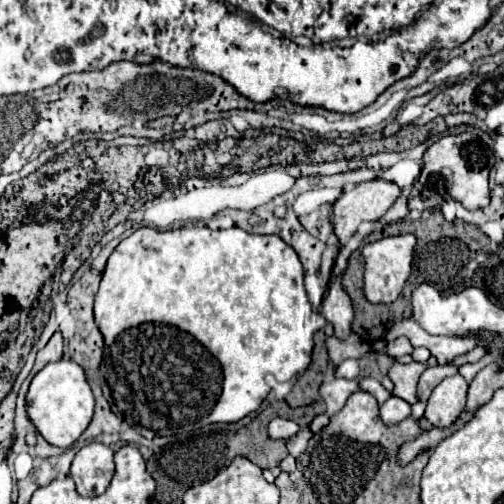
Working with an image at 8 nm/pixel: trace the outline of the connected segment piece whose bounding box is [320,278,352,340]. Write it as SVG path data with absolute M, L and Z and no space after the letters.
M340 278L330 284L330 292L324 298L320 314L334 326L334 334L338 338L348 338L348 328L352 322L352 306L348 294L342 290Z

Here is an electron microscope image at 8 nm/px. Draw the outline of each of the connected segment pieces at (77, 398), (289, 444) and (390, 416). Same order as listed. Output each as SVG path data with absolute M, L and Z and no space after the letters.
M62 358L58 362L48 362L30 382L30 390L26 396L28 416L52 446L68 448L78 436L88 428L94 416L94 394L86 380L86 372L80 364L70 358Z
M308 426L300 428L298 434L294 434L292 438L286 440L286 448L288 448L288 452L290 452L294 458L298 458L298 456L306 450L306 444L308 444L310 438L312 438L312 430L310 430Z
M390 396L382 406L380 406L380 420L390 426L390 424L398 424L404 418L408 418L410 414L410 404L406 404L404 400Z

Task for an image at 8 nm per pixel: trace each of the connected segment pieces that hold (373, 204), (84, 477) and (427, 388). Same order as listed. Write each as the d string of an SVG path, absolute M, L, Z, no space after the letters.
M382 178L360 182L350 192L344 192L332 208L332 224L340 244L348 242L360 222L382 218L398 196L400 188Z
M92 442L78 450L74 456L70 476L76 482L80 496L100 496L110 486L114 476L114 450L100 442Z
M432 366L432 368L426 368L424 374L420 376L420 382L418 382L418 400L426 402L428 396L432 394L432 390L446 378L446 376L452 376L458 372L458 366Z

